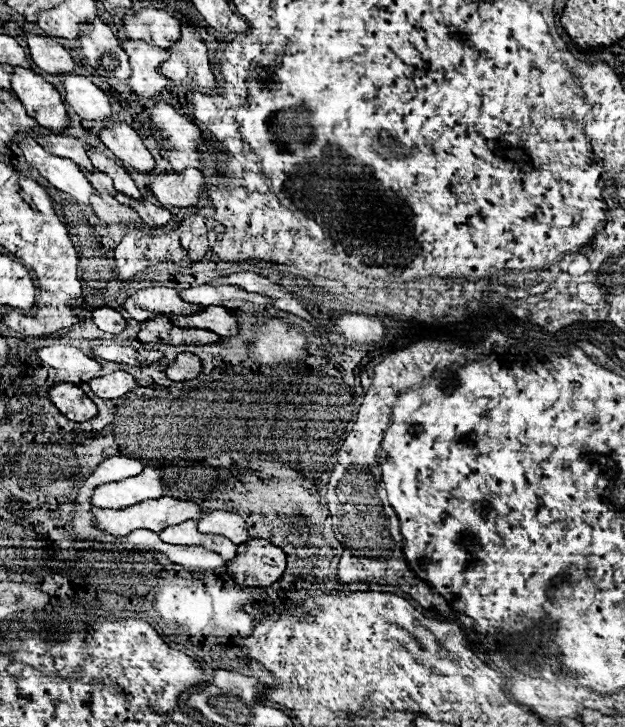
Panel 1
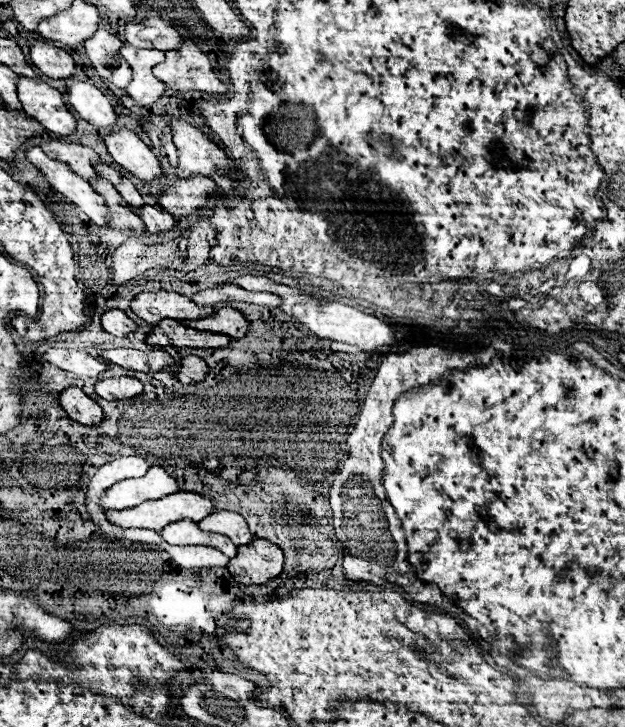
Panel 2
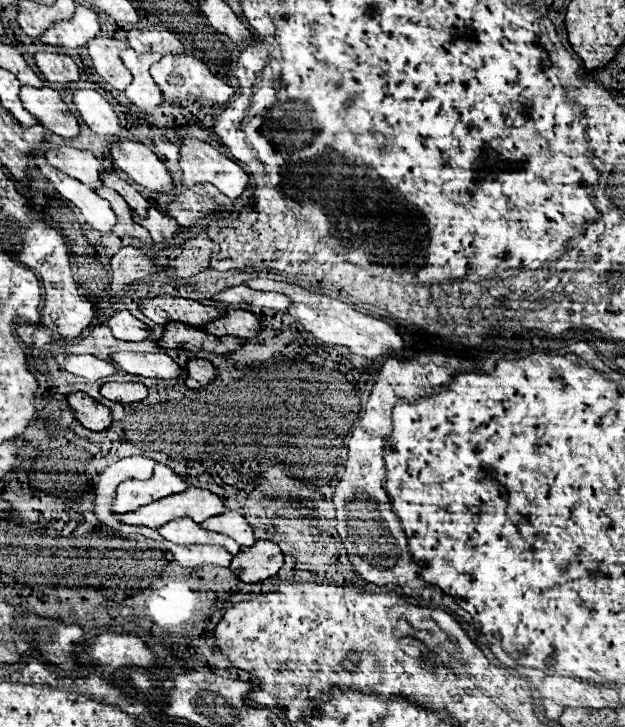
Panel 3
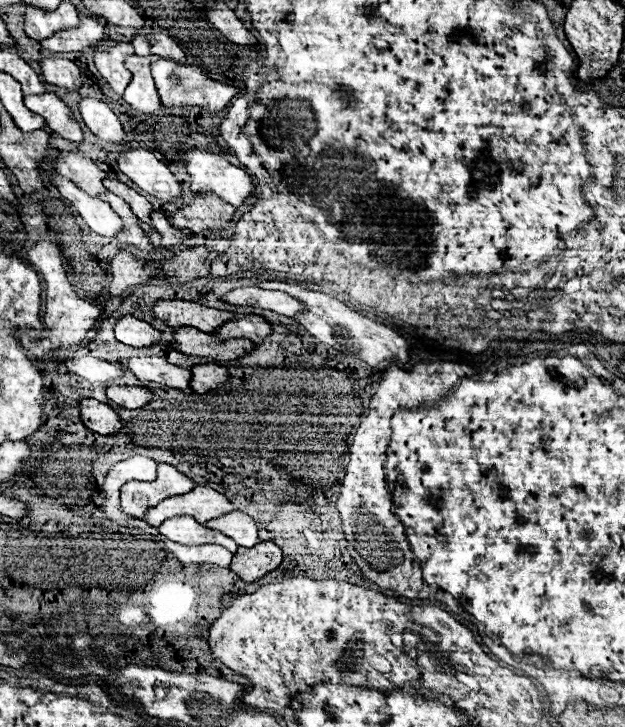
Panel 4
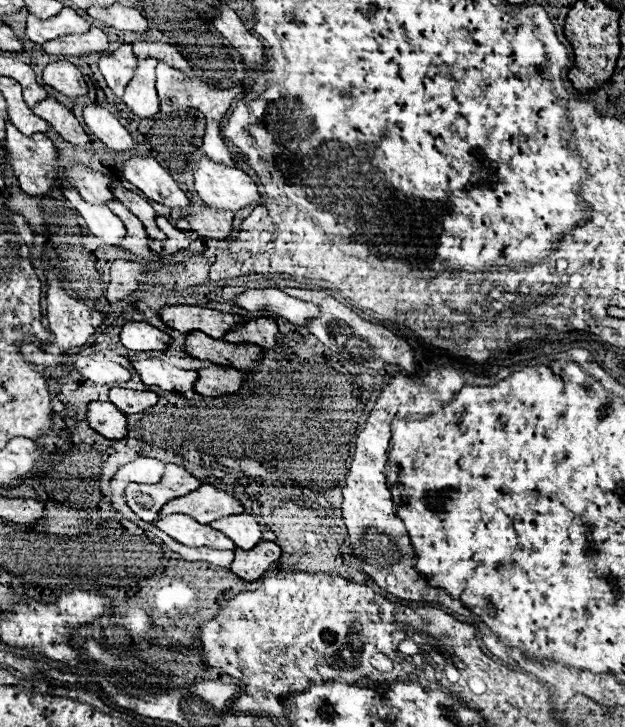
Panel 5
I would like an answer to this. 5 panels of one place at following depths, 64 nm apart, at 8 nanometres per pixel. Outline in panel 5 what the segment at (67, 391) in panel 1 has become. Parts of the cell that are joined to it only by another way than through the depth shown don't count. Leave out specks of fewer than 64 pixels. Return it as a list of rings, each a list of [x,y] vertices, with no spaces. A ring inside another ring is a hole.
[[[90,402],[86,412],[86,422],[92,430],[102,434],[104,438],[122,440],[126,436],[126,418],[112,402]]]

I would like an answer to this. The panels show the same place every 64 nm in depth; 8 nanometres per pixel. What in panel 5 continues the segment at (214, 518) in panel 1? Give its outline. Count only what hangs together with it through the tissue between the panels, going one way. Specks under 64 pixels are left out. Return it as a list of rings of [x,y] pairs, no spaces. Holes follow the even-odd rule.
[[[232,514],[232,516],[224,516],[220,520],[210,522],[208,526],[212,526],[214,530],[220,530],[222,534],[226,534],[228,538],[234,540],[234,544],[242,550],[250,550],[260,542],[260,526],[254,520],[254,516],[250,514]]]

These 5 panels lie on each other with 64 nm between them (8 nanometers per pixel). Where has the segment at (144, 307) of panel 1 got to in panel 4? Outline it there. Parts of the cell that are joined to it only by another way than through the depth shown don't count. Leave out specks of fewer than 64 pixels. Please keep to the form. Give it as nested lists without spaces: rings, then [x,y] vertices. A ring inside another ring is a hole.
[[[158,300],[154,306],[150,306],[150,310],[152,316],[166,326],[192,326],[208,334],[214,334],[214,328],[234,316],[232,312],[208,308],[188,300]]]

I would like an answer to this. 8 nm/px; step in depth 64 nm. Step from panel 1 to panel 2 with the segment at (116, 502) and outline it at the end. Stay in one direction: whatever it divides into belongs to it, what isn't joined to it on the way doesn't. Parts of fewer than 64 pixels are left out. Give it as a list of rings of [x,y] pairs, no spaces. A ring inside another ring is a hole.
[[[152,466],[142,478],[126,478],[122,482],[116,482],[112,488],[108,488],[100,496],[100,506],[104,510],[134,508],[144,500],[156,500],[172,492],[178,492],[176,480],[172,480],[164,468]]]

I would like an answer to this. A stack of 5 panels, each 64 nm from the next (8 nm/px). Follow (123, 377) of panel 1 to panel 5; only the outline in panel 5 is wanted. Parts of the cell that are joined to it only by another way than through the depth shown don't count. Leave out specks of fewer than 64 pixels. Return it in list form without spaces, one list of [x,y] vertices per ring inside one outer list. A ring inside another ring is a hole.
[[[112,388],[110,390],[110,402],[124,414],[134,414],[134,412],[144,412],[152,404],[156,404],[158,396],[154,392],[140,392],[140,390],[130,390],[130,388]]]

